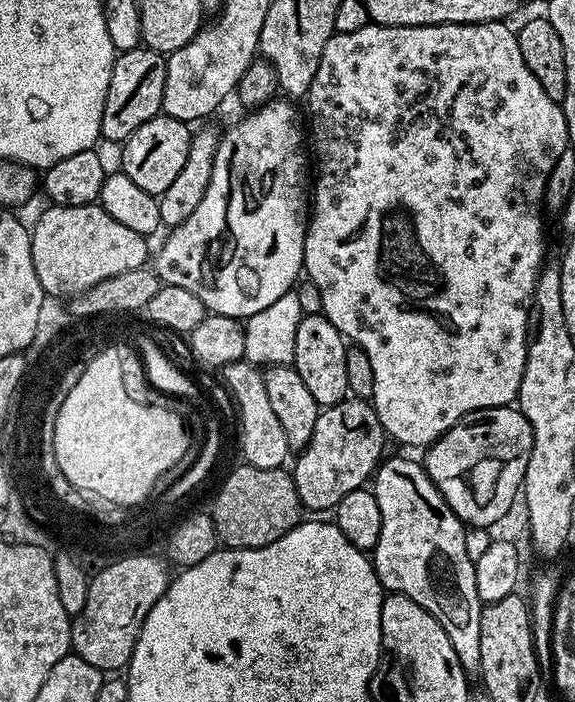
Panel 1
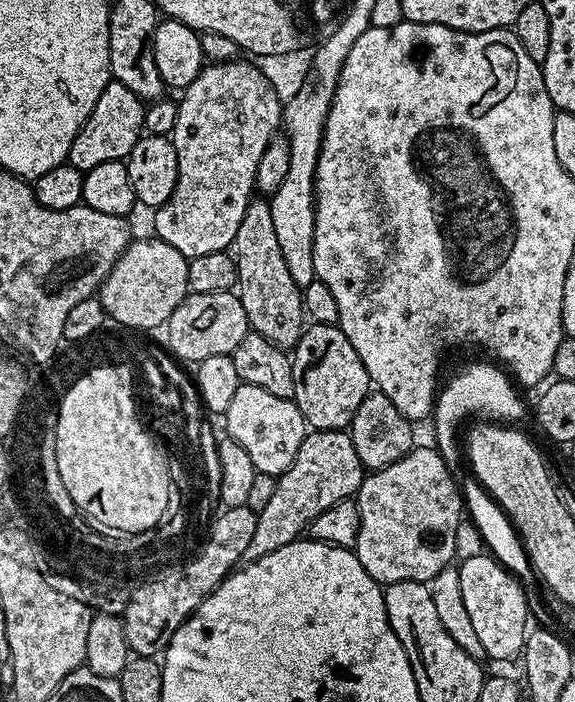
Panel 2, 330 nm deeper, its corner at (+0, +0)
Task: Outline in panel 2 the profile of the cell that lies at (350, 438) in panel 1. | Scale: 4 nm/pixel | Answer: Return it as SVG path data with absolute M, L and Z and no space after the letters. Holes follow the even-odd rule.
M325 428L323 430L312 430L307 433L298 446L298 454L294 454L294 462L280 476L276 477L274 495L262 510L256 513L256 525L254 535L250 543L246 545L246 554L243 558L244 564L253 564L258 558L266 558L266 554L274 554L282 546L301 539L307 533L310 522L322 514L322 510L330 510L334 502L355 497L360 491L360 483L364 481L366 469L358 458L358 450L354 450L354 442L347 431L339 428Z

